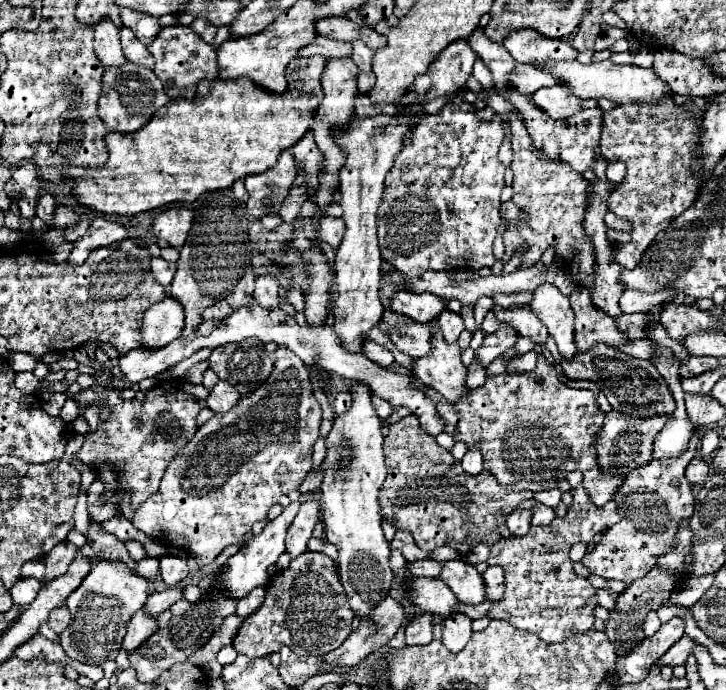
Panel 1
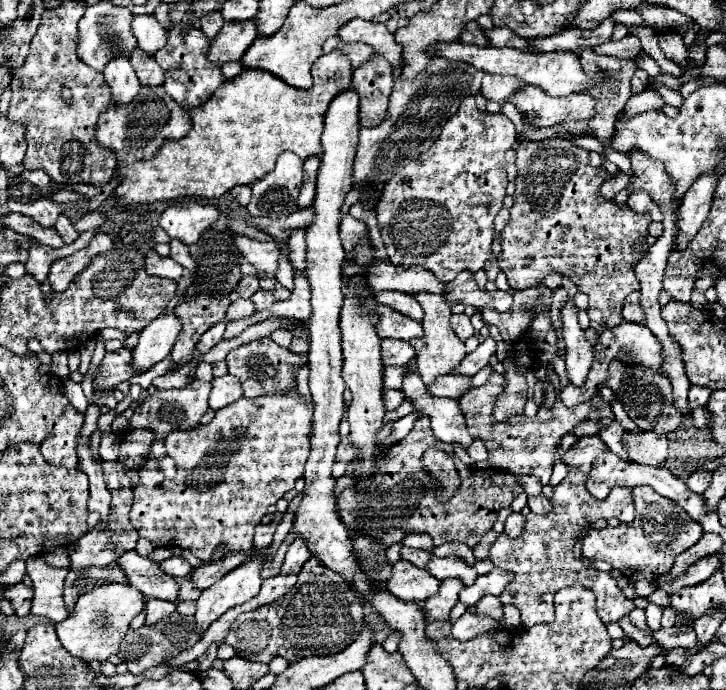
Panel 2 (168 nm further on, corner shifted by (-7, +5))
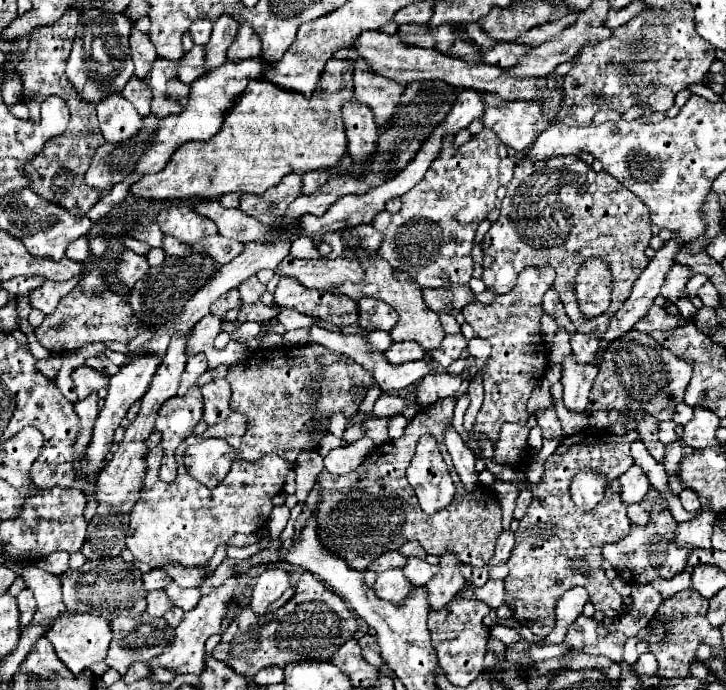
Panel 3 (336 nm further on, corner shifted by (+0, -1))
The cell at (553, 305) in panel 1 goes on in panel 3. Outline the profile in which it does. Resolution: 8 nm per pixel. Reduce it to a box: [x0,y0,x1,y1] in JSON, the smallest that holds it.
[563,354,597,412]

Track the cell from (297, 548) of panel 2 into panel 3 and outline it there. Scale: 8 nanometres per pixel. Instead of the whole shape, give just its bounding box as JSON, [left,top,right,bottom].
[249,566,297,618]

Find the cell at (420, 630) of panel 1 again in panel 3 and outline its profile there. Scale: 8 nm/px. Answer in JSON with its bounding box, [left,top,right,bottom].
[427,552,465,610]

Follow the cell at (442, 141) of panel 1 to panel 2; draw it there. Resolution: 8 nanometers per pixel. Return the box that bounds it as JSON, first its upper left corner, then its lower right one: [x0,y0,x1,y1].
[376,96,516,282]

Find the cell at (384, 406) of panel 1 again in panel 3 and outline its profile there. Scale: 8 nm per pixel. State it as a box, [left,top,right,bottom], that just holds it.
[375,394,419,420]

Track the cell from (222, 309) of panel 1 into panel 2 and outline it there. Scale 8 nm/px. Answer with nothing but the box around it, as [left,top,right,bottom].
[226,298,254,322]

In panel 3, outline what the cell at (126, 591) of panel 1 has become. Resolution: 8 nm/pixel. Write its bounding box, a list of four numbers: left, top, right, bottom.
[45,612,111,674]

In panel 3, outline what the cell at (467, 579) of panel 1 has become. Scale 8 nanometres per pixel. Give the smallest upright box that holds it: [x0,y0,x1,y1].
[403,558,431,586]

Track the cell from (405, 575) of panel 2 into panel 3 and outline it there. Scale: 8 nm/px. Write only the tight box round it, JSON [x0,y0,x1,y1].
[373,568,413,604]

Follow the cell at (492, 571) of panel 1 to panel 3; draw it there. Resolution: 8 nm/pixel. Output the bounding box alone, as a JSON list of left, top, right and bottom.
[465,580,505,610]

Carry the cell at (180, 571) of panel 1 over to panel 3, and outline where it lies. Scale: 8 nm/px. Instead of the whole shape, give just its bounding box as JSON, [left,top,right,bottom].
[143,568,173,592]

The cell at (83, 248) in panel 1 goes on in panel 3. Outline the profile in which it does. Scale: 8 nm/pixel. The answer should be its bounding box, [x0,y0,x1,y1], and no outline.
[29,278,79,314]

